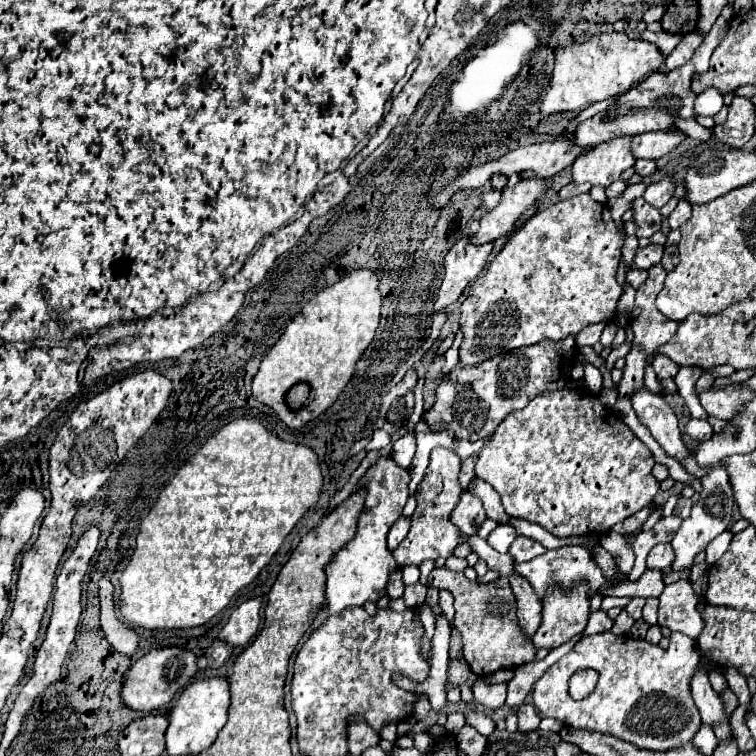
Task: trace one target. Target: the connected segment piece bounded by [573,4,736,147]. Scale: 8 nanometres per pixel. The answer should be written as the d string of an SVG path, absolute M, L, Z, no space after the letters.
M727 4L717 23L713 25L713 29L709 31L709 35L697 47L697 51L693 53L693 57L673 69L671 73L663 75L659 71L651 73L647 79L643 79L641 83L637 83L637 87L631 87L627 93L619 95L605 111L593 115L591 119L583 121L573 137L573 143L579 147L587 147L587 145L597 145L601 141L609 141L615 139L617 135L637 135L637 133L647 133L647 131L665 131L665 127L673 127L675 117L693 117L693 101L695 101L695 93L691 91L691 77L695 73L705 73L709 67L709 57L711 57L715 47L721 43L725 33L727 33L727 23L735 16L733 5Z

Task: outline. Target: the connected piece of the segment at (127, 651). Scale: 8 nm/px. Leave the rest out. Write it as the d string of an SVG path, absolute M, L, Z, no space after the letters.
M99 579L99 603L101 603L101 629L107 637L107 641L115 647L115 651L131 657L137 651L139 637L137 633L127 627L123 621L115 617L115 605L113 605L113 585L109 579Z

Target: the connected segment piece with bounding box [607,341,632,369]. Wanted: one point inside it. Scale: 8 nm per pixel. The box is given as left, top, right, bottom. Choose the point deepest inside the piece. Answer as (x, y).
(620, 352)

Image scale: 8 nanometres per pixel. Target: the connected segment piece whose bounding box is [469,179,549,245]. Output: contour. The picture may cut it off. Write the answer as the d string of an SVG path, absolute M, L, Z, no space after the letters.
M521 179L513 187L505 187L501 191L501 203L479 219L479 229L471 235L469 243L483 245L503 237L511 231L517 217L545 195L547 187L549 183L541 183L541 179Z

